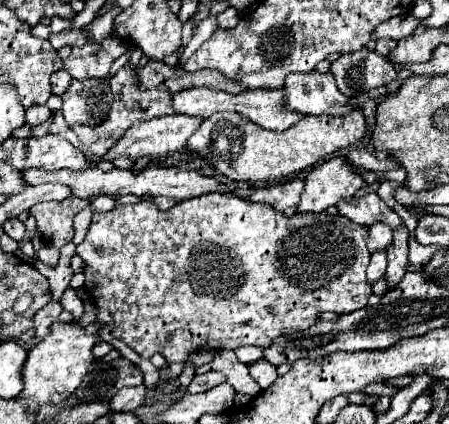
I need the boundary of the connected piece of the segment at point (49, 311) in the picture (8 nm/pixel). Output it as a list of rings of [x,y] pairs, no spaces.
[[[49,302],[45,308],[41,308],[37,314],[35,314],[35,340],[43,340],[49,330],[51,330],[51,324],[59,318],[59,314],[63,312],[63,306],[61,302]]]

